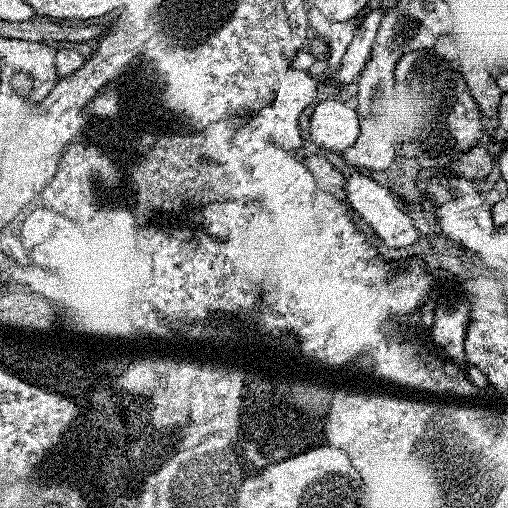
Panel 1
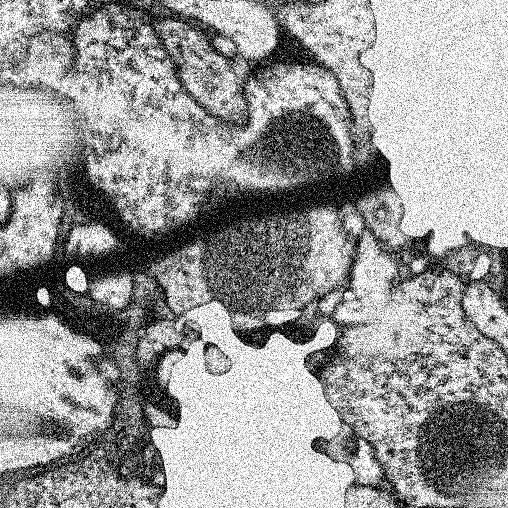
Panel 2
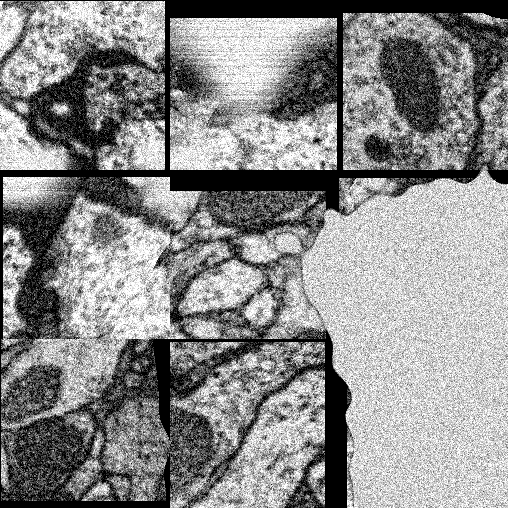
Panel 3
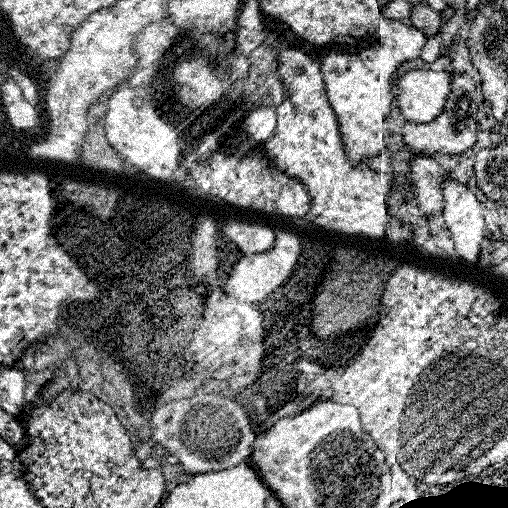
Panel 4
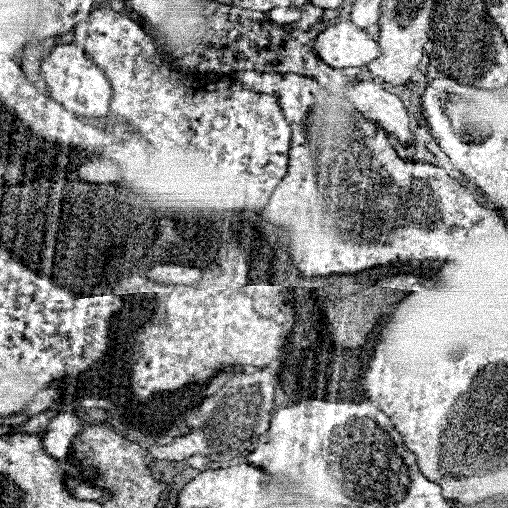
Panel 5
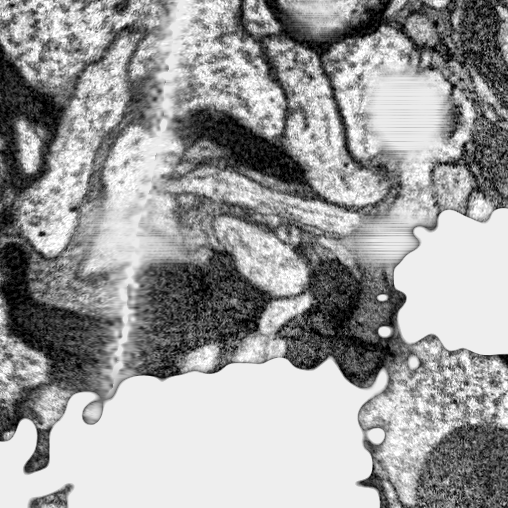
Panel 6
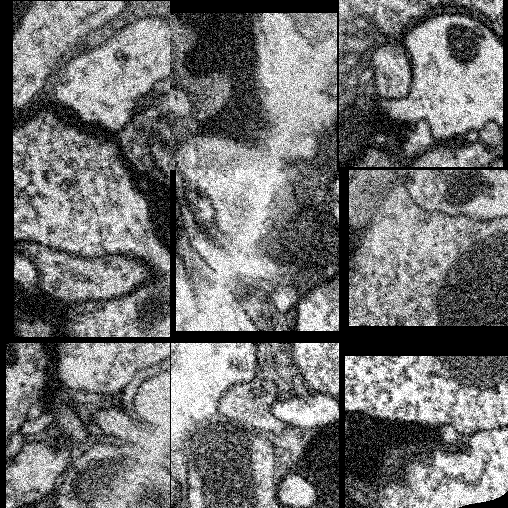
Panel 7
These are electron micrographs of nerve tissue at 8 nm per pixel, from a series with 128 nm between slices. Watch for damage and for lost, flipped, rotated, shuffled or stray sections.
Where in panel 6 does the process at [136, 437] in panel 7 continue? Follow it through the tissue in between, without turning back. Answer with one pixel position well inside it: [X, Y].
[422, 31]

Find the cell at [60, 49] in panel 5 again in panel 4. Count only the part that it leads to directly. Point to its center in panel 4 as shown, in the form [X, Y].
[136, 131]

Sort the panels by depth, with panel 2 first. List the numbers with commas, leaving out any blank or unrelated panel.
2, 7, 6, 4, 1, 5, 3

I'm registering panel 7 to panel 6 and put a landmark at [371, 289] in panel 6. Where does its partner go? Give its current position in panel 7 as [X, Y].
[281, 274]

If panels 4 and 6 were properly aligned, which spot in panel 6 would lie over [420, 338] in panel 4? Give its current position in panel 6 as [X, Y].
[436, 410]

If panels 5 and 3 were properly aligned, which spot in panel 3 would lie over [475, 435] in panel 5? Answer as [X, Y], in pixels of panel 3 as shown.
[399, 64]

